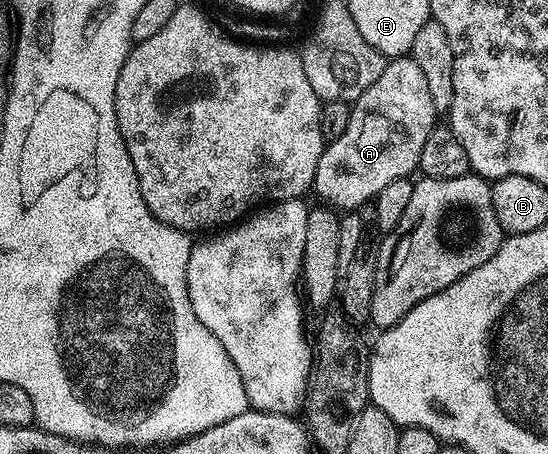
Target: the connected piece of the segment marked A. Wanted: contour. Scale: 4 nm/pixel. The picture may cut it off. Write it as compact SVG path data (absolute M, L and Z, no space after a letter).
M402 57L400 59L391 59L386 62L383 73L379 73L379 77L375 81L375 85L371 85L357 99L351 103L351 121L347 121L347 130L337 139L330 139L326 142L325 152L319 157L319 165L315 169L315 177L313 178L312 194L317 194L322 199L326 208L332 209L337 213L353 213L364 205L372 204L377 198L379 189L384 189L386 185L391 185L391 181L399 181L400 179L408 179L419 168L419 153L423 153L423 141L427 141L427 137L431 137L434 127L438 126L439 112L435 109L435 105L431 105L431 92L427 90L427 80L423 77L423 72L419 69L419 65L415 65L412 57Z

